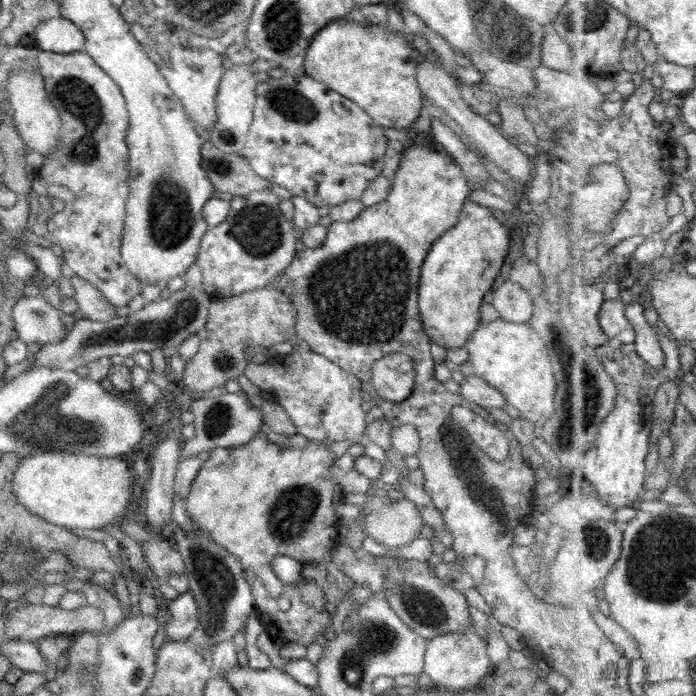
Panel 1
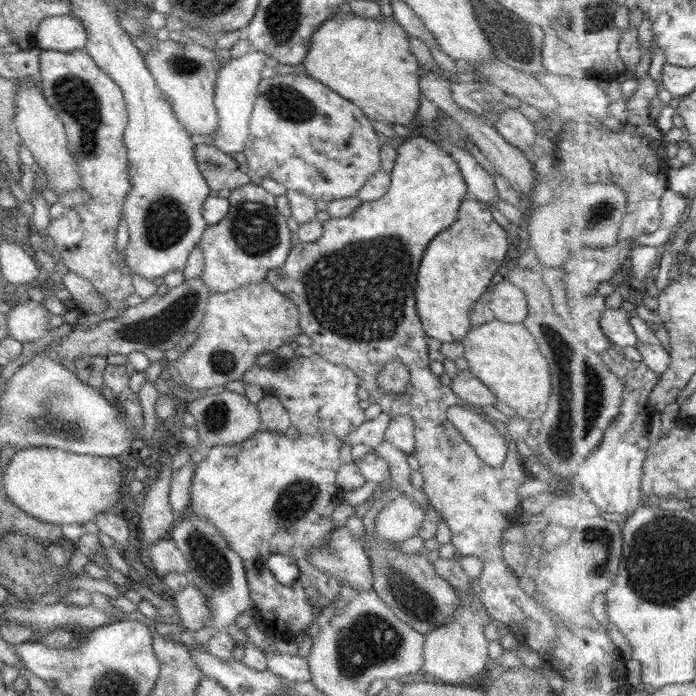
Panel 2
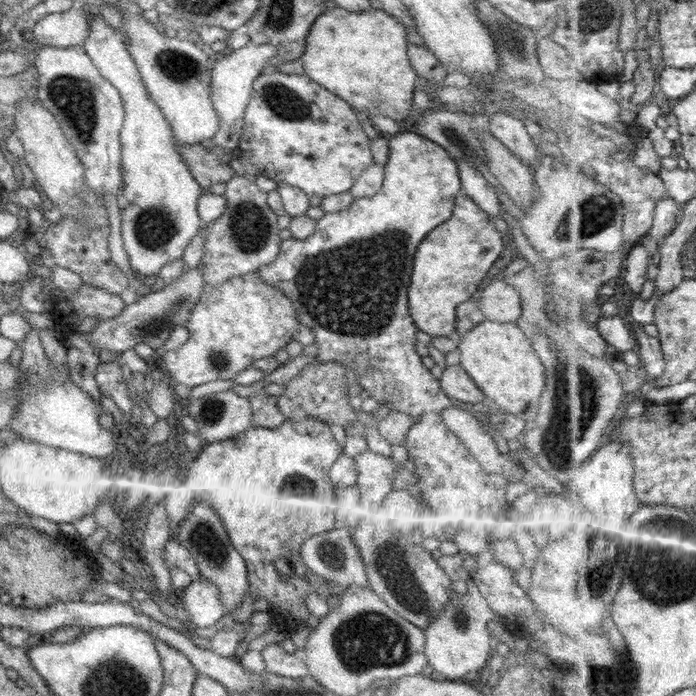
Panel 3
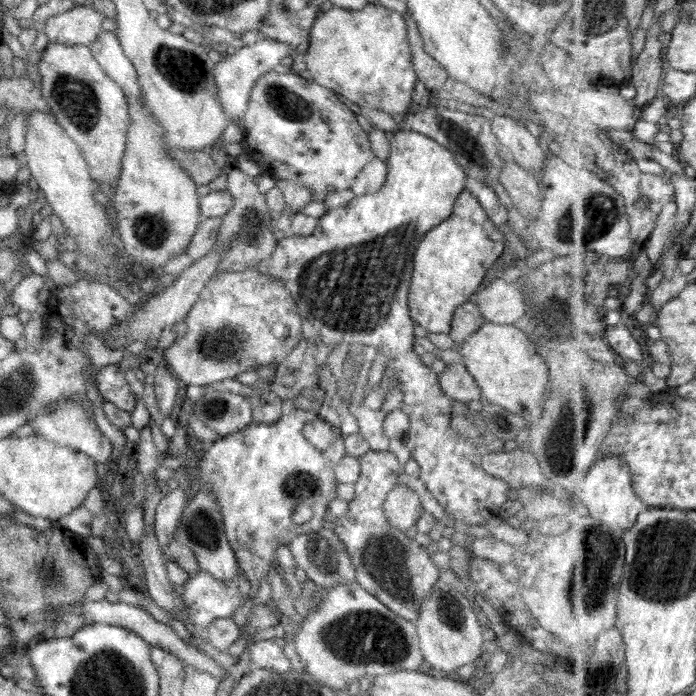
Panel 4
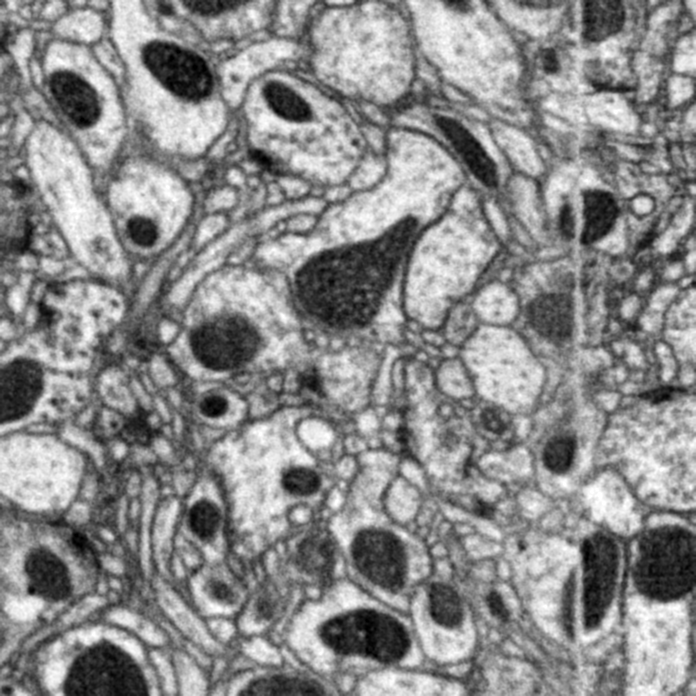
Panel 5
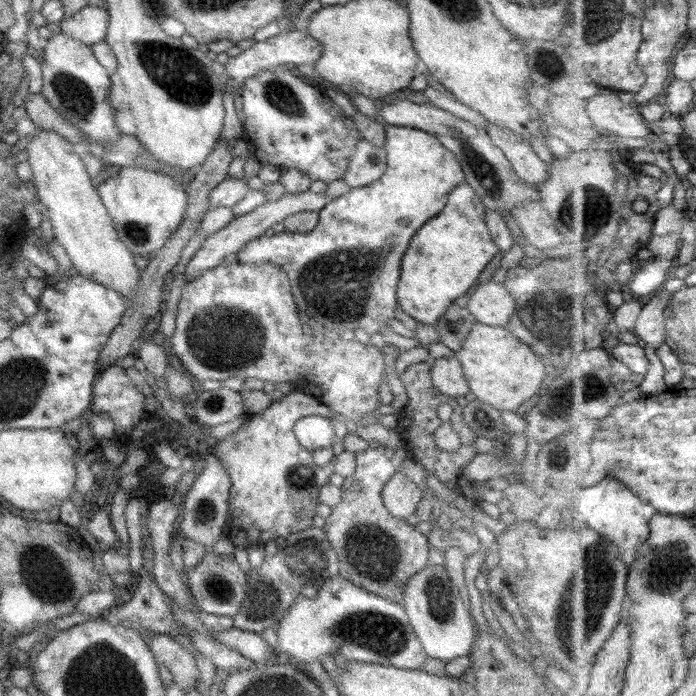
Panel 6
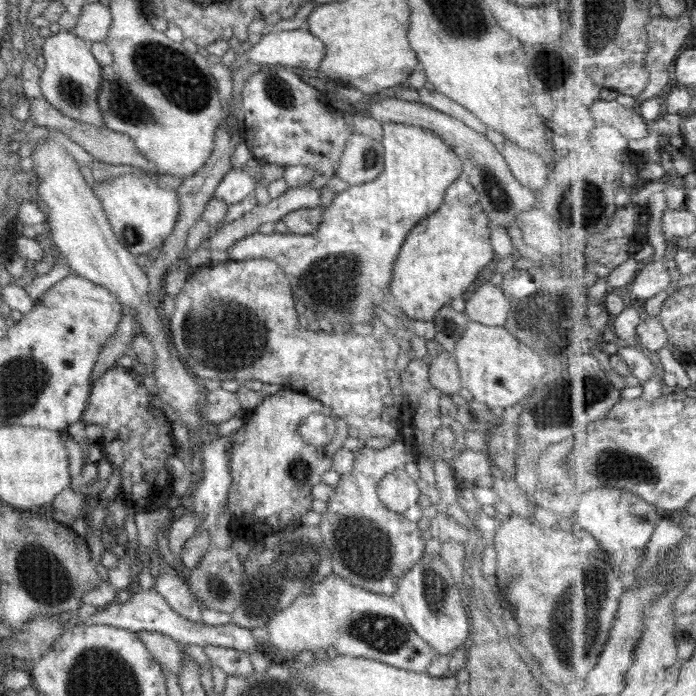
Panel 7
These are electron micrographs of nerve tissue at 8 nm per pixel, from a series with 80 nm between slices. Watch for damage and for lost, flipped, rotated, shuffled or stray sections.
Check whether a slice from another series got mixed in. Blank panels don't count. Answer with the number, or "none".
none

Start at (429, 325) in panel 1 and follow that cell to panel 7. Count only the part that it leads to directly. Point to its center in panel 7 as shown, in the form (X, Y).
(443, 254)

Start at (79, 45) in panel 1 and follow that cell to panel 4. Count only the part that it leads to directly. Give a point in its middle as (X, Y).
(79, 27)

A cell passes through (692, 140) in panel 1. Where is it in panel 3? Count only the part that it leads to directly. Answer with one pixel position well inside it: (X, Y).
(683, 185)

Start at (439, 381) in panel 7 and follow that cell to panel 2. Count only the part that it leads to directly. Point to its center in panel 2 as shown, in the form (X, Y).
(464, 385)

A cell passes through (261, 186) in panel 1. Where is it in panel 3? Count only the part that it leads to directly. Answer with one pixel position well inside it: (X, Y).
(206, 168)

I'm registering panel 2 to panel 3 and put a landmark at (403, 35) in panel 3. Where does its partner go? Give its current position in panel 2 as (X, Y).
(407, 36)

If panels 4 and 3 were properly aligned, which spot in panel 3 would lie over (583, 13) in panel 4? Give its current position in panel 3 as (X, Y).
(579, 12)

